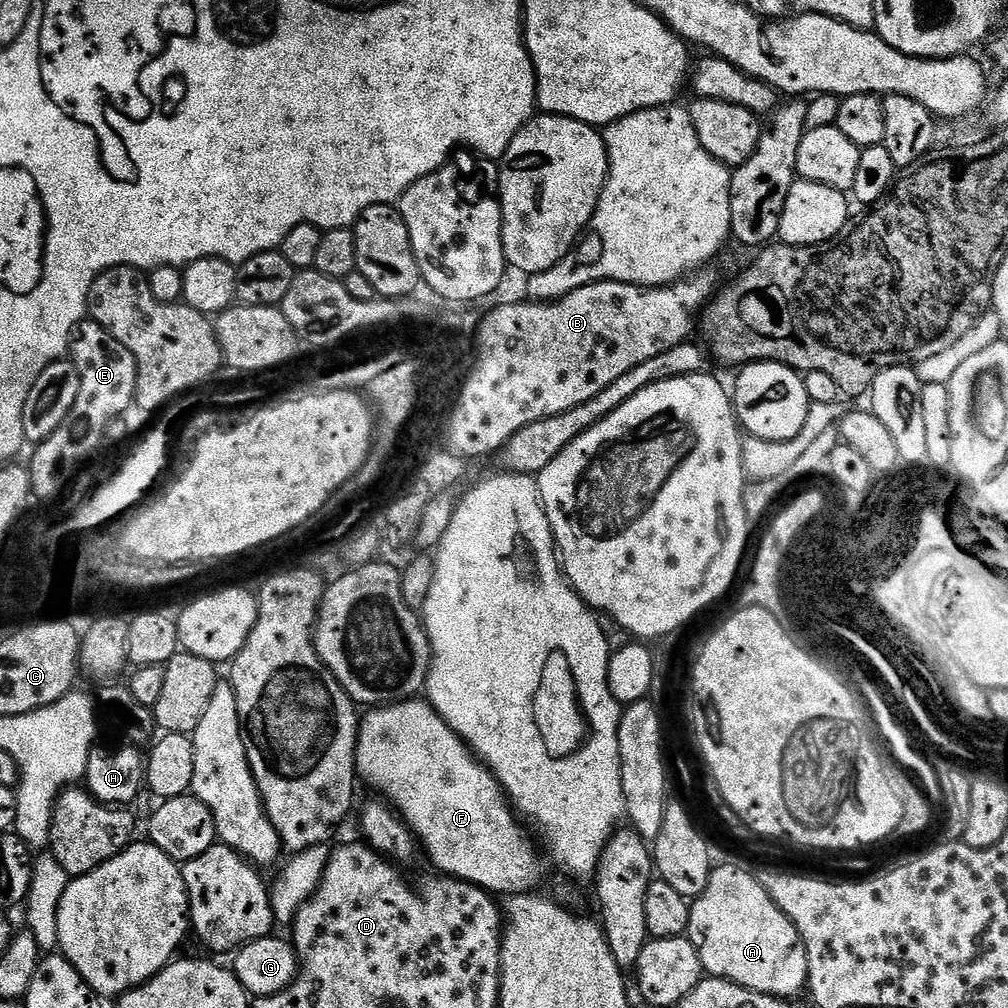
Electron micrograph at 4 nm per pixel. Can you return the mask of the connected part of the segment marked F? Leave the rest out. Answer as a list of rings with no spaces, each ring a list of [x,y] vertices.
[[[424,698],[402,700],[387,706],[376,706],[371,709],[368,717],[361,719],[356,733],[356,775],[361,781],[364,780],[376,792],[381,792],[383,799],[398,813],[401,820],[412,829],[412,835],[416,837],[419,847],[428,855],[428,860],[437,868],[437,873],[448,878],[455,878],[465,884],[474,884],[483,888],[489,894],[501,892],[501,897],[521,896],[523,892],[531,892],[539,889],[540,879],[544,876],[544,864],[536,853],[536,844],[528,837],[528,832],[523,828],[525,825],[518,819],[503,786],[496,781],[496,775],[485,766],[477,757],[476,753],[460,739],[460,735],[446,723],[440,715],[432,709],[431,704]]]

